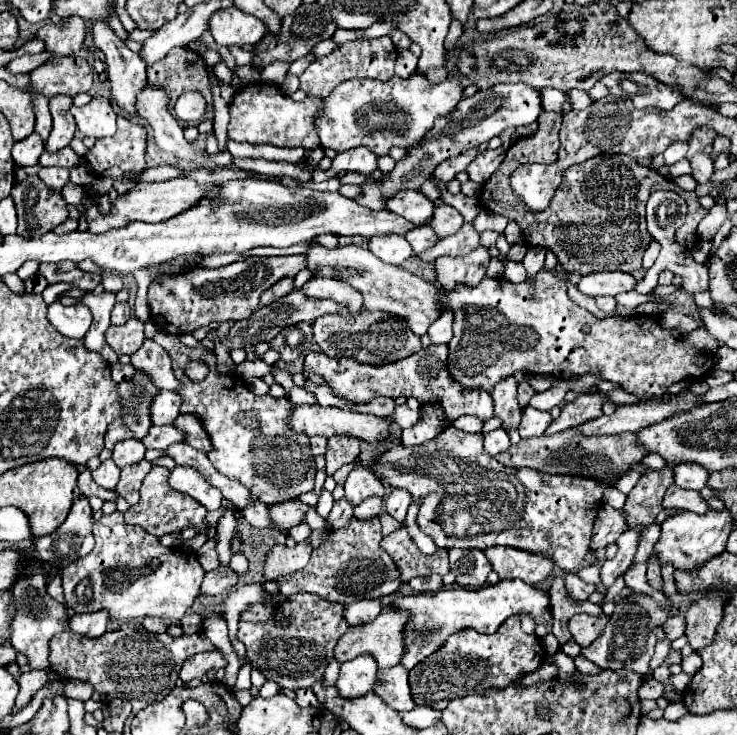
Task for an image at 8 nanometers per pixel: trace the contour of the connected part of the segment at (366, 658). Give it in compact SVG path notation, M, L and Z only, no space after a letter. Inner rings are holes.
M362 654L362 656L356 656L354 660L344 662L340 666L340 676L336 682L340 696L358 698L370 692L374 688L376 670L378 666L370 654Z

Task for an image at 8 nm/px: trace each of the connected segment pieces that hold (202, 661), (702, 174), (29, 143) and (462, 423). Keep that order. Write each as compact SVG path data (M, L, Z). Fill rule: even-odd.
M214 650L214 652L202 652L192 656L190 660L186 660L186 664L180 670L180 680L182 682L190 682L194 678L202 678L208 670L218 670L218 668L226 668L226 658Z
M696 152L696 156L690 158L690 166L692 166L692 174L694 174L694 178L696 178L698 184L708 182L708 178L710 178L712 172L714 172L712 158L710 158L710 154L706 154L706 152Z
M34 132L28 138L20 140L12 148L12 158L16 166L36 166L38 156L44 152L44 140Z
M460 416L460 418L454 422L454 426L460 428L460 430L464 430L464 432L480 432L482 424L484 424L484 422L482 422L480 418L476 418L476 416Z

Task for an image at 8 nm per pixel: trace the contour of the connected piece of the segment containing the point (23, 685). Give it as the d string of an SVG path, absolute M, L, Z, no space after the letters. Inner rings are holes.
M30 670L22 673L17 681L20 687L20 694L16 698L16 706L14 706L12 714L20 712L24 706L30 704L30 700L36 696L36 692L46 684L46 678L48 678L48 674L44 670Z

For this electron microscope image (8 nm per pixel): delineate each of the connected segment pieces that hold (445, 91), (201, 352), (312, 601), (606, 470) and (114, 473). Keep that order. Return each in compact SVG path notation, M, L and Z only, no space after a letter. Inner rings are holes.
M420 70L410 78L392 76L388 82L372 78L346 80L324 98L324 114L316 120L316 132L322 146L336 152L358 146L366 146L378 156L386 156L394 146L408 150L432 130L436 118L448 116L458 106L464 98L462 92L464 86L458 78L446 78L444 82L432 84Z
M162 330L154 336L154 342L160 344L172 358L174 376L180 382L176 388L176 394L182 398L180 414L198 416L212 442L208 460L222 476L238 480L264 504L278 504L282 500L298 498L300 494L314 490L316 464L310 448L310 438L290 426L288 420L294 412L294 404L288 398L272 398L270 394L256 396L242 378L220 374L216 370L214 352L208 352L202 344L188 348L180 342L178 336L170 336ZM190 360L206 360L210 366L208 378L200 384L190 382L184 376L184 366ZM264 420L278 420L278 432L284 434L264 436Z
M298 594L290 596L290 602L280 608L280 616L290 618L290 626L266 624L242 624L238 628L238 640L246 646L250 664L258 668L268 680L278 682L282 688L294 692L298 688L310 688L314 680L322 680L328 662L334 656L334 648L342 634L350 628L342 618L342 604L330 604L318 596Z
M578 430L558 432L554 436L540 436L534 440L520 440L516 446L498 454L496 460L514 468L534 468L546 474L570 474L586 476L604 486L614 486L634 464L640 464L648 450L638 444L638 436L632 432L610 436L582 436Z
M106 460L102 462L96 470L92 470L92 480L102 486L102 488L108 488L108 490L114 490L116 484L118 484L118 478L120 478L120 468L114 464L114 460Z

